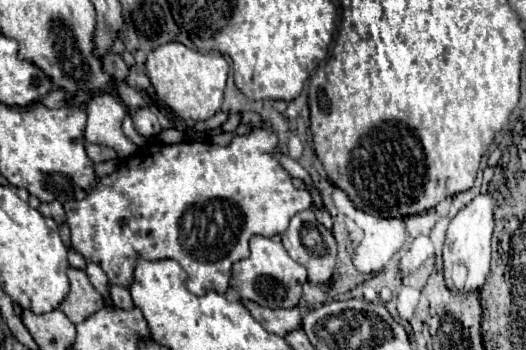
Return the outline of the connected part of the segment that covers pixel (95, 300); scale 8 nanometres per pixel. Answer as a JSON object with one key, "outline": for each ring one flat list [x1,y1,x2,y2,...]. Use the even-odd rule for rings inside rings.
{"outline":[[68,268,68,280,70,280,70,292,60,302,60,310,74,322,82,322,90,314,98,312,104,306,104,298,96,288,90,284,84,270]]}

